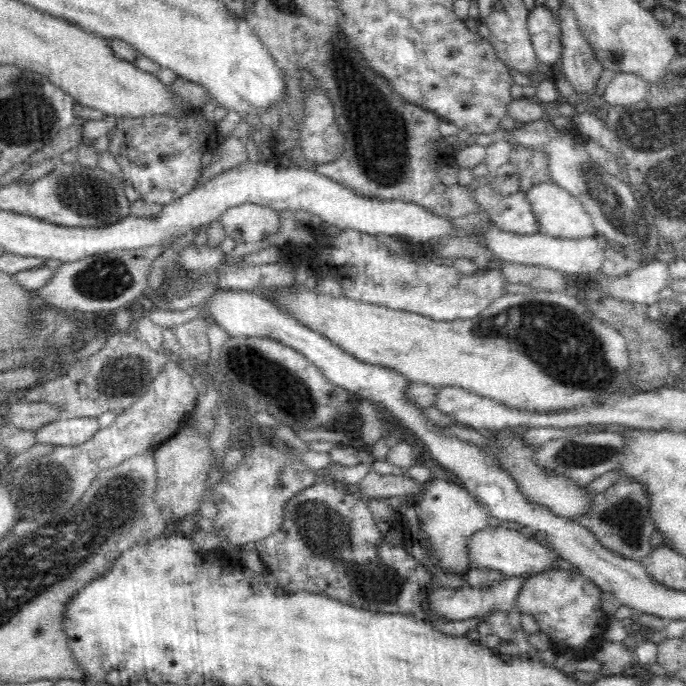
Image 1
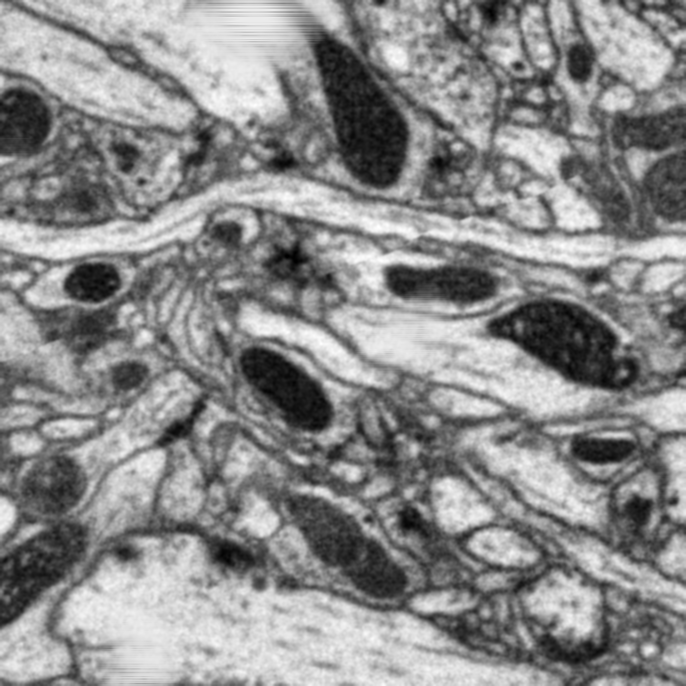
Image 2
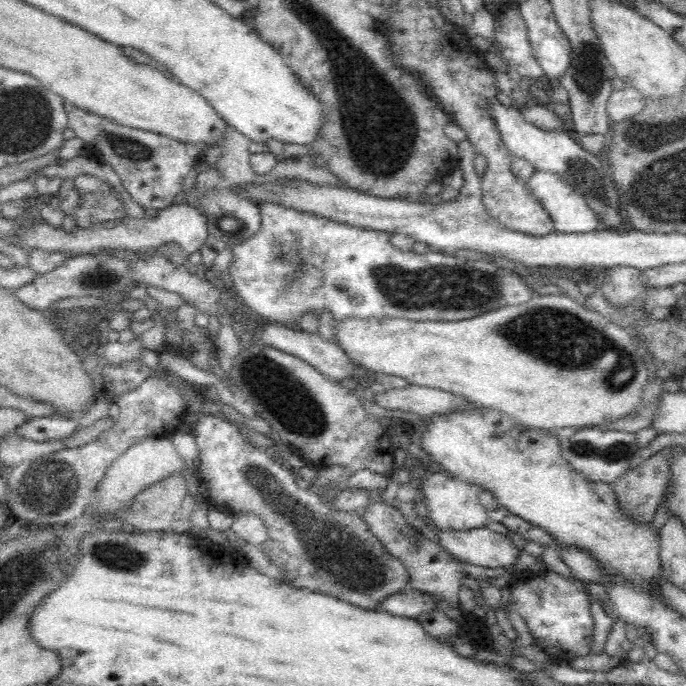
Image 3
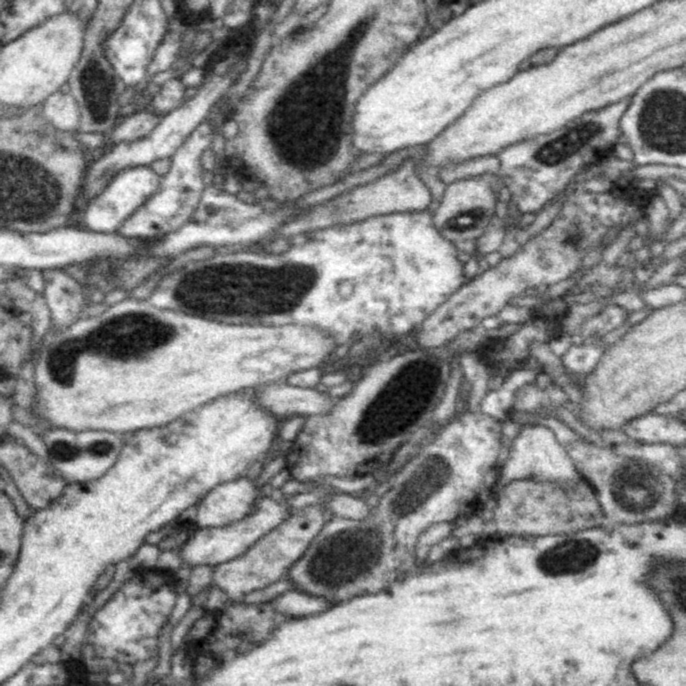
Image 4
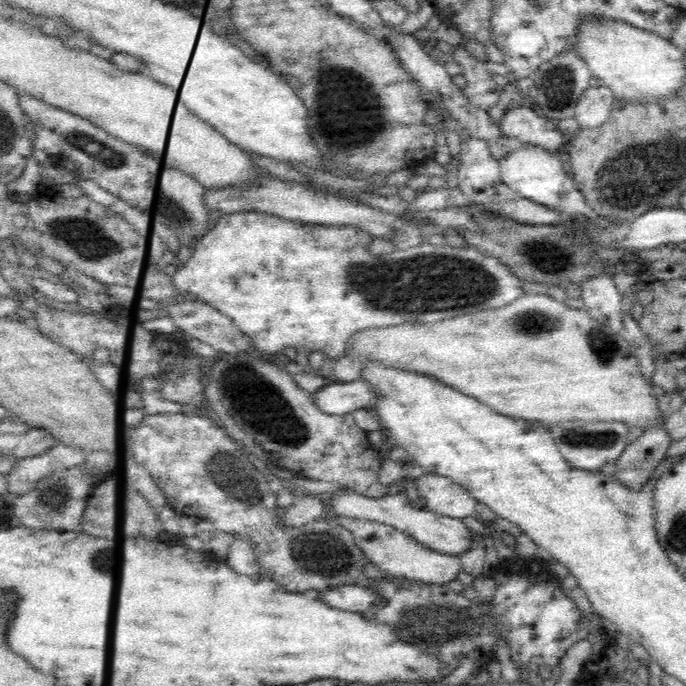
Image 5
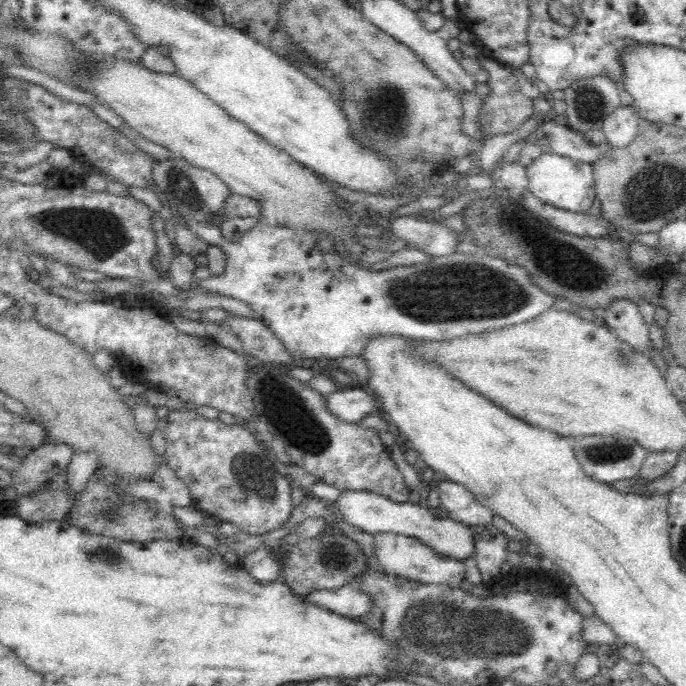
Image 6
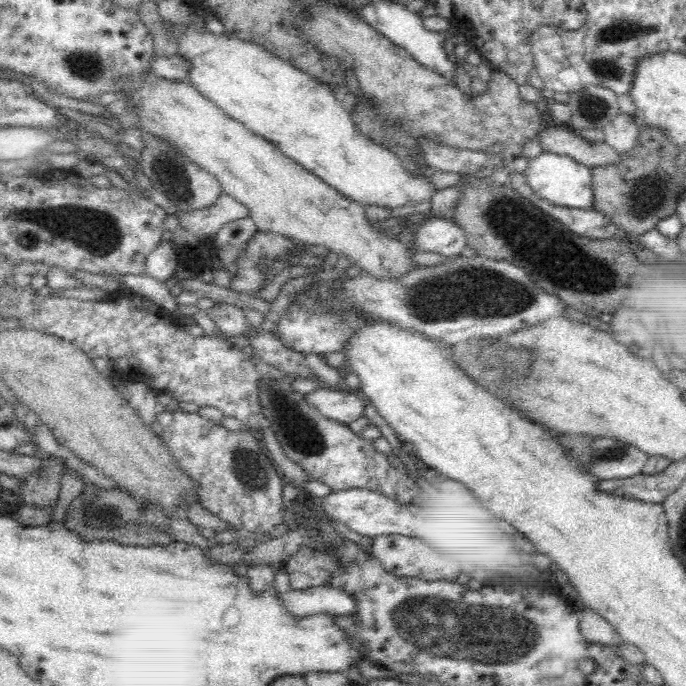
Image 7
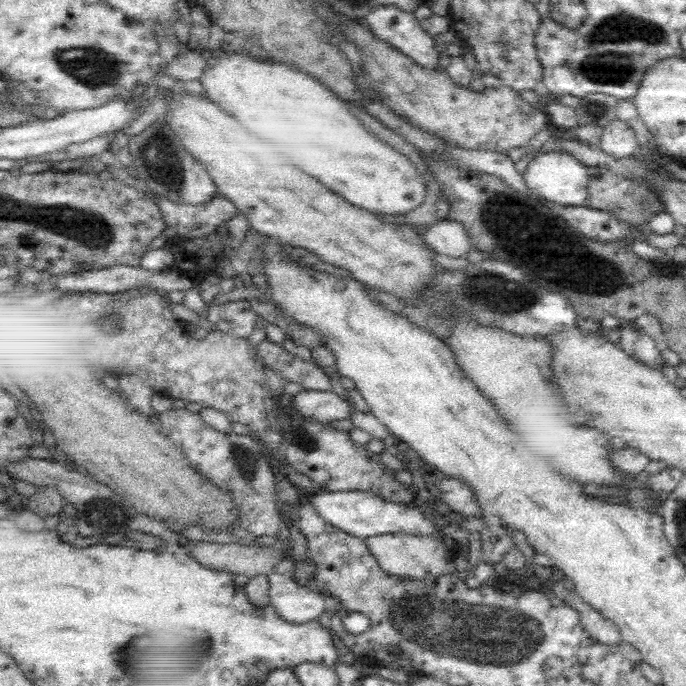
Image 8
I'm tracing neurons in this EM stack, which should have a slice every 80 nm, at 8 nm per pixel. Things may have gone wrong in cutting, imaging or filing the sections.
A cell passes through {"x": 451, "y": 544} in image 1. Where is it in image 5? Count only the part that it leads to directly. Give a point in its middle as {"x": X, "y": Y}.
{"x": 442, "y": 495}

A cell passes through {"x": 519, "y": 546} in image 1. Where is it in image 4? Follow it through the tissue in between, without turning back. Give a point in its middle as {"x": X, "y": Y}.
{"x": 211, "y": 546}

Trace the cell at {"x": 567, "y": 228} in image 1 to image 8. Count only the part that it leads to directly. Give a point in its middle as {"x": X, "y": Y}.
{"x": 559, "y": 177}

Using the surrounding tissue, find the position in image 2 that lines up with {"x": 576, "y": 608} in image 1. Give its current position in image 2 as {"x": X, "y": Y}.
{"x": 583, "y": 606}

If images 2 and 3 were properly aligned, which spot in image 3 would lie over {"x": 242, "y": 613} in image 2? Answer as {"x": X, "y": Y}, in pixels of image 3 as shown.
{"x": 235, "y": 615}

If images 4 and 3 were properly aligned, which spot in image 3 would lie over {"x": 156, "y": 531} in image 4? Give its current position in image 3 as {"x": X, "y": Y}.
{"x": 529, "y": 531}

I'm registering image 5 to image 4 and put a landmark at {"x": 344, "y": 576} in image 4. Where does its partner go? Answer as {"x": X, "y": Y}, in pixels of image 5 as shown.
{"x": 324, "y": 572}

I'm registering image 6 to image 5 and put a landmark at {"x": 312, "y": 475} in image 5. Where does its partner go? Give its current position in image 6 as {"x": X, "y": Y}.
{"x": 333, "y": 479}

